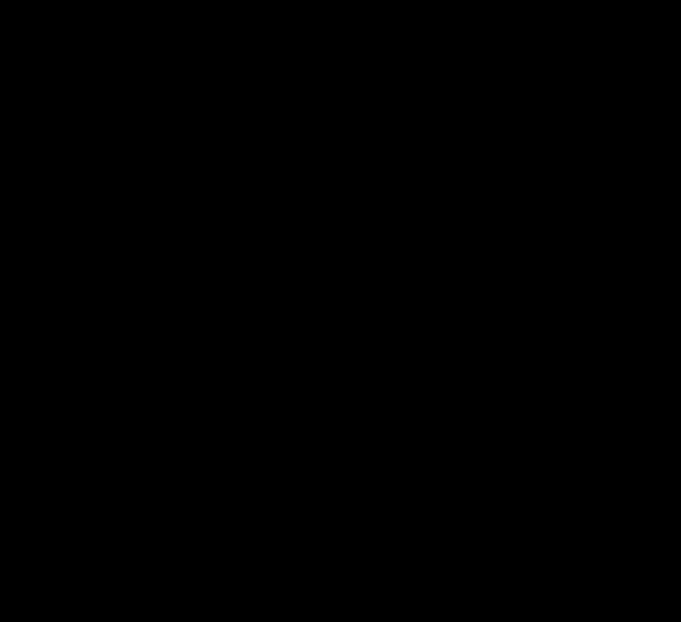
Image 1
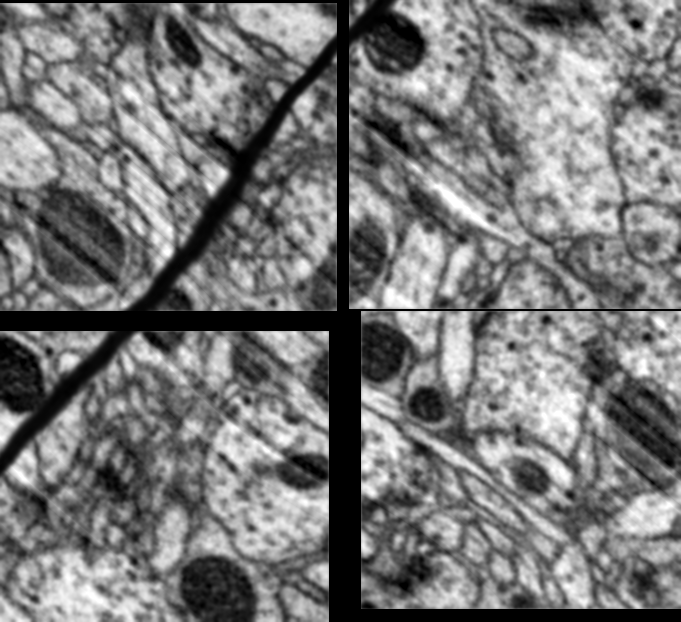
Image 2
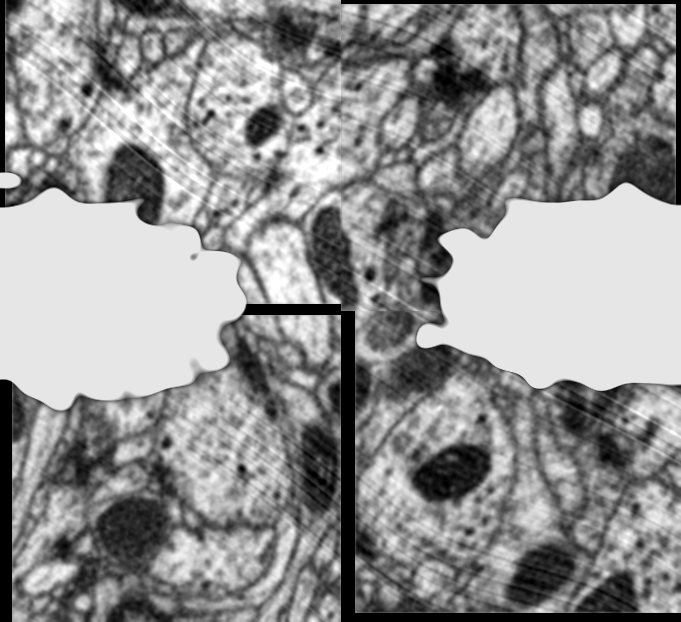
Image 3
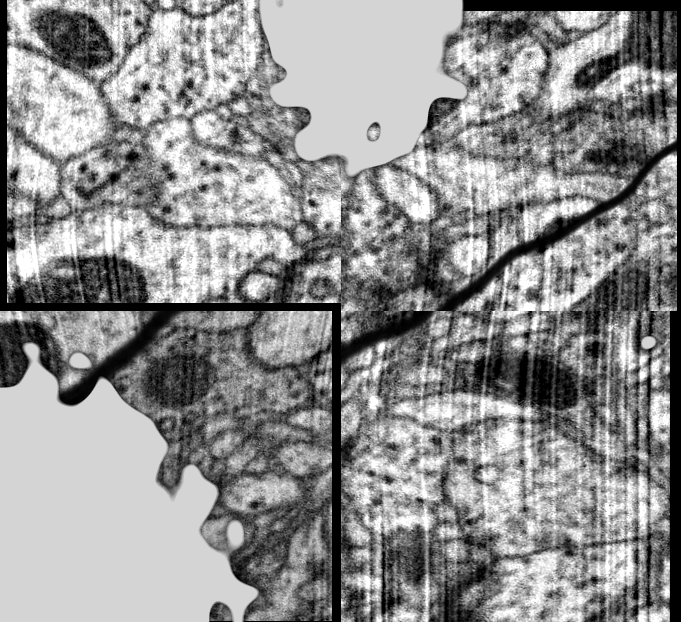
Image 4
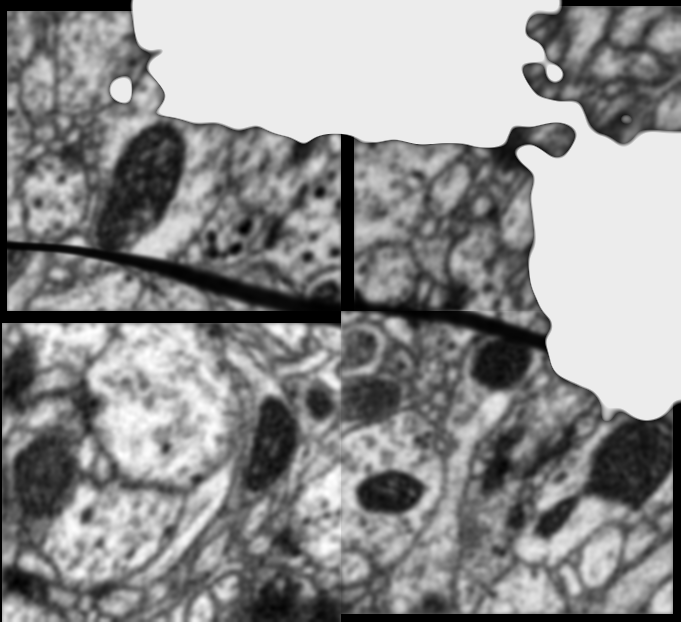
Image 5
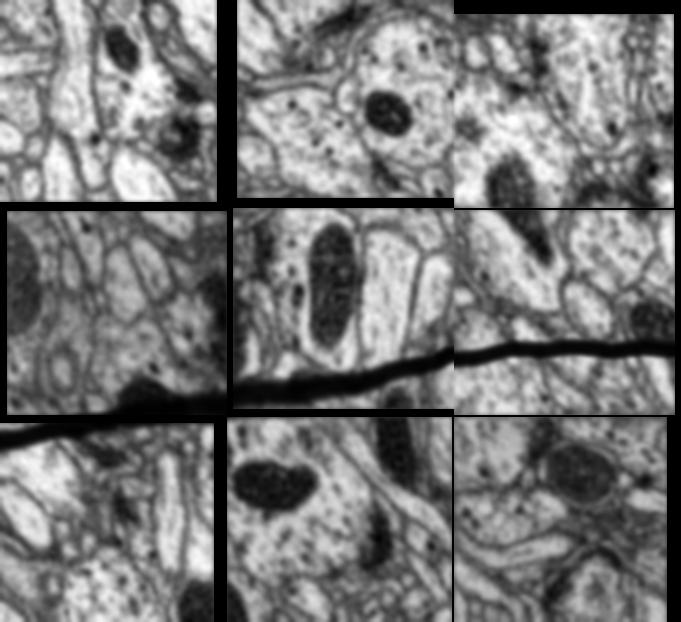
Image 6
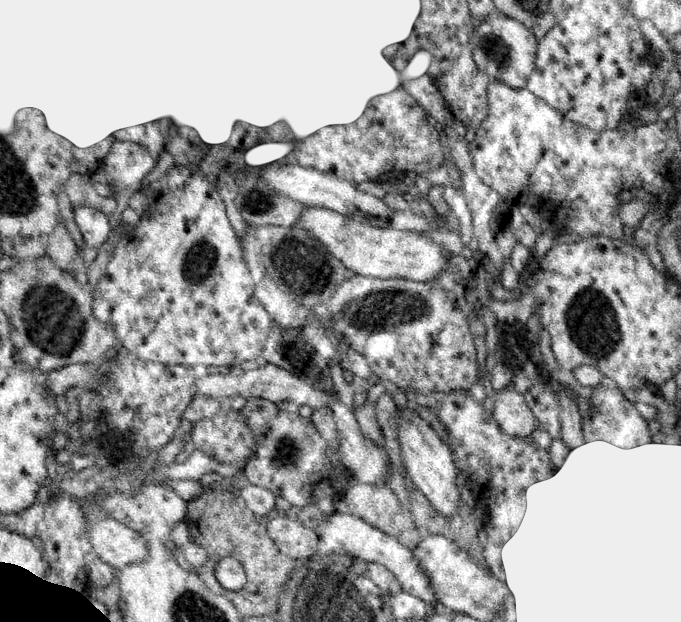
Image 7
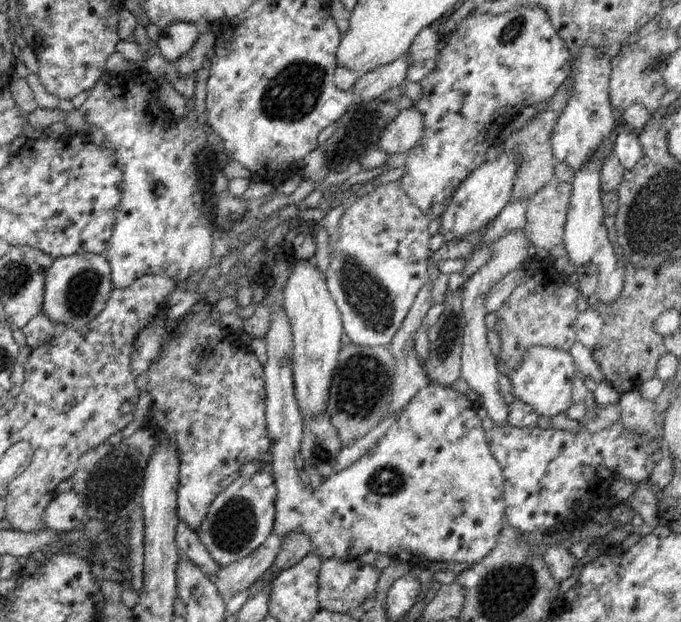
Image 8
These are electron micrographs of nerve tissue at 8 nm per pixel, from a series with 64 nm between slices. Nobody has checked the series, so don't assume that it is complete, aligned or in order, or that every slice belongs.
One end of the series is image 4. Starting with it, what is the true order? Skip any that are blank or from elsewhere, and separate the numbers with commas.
4, 5, 3, 6, 2, 7, 8

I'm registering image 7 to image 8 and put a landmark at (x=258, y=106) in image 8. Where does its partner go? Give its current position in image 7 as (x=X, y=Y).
(x=595, y=287)

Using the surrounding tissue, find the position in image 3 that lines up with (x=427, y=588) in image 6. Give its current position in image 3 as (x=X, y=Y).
(x=325, y=602)

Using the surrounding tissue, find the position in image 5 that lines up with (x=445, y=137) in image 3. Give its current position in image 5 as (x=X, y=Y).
(x=484, y=218)

